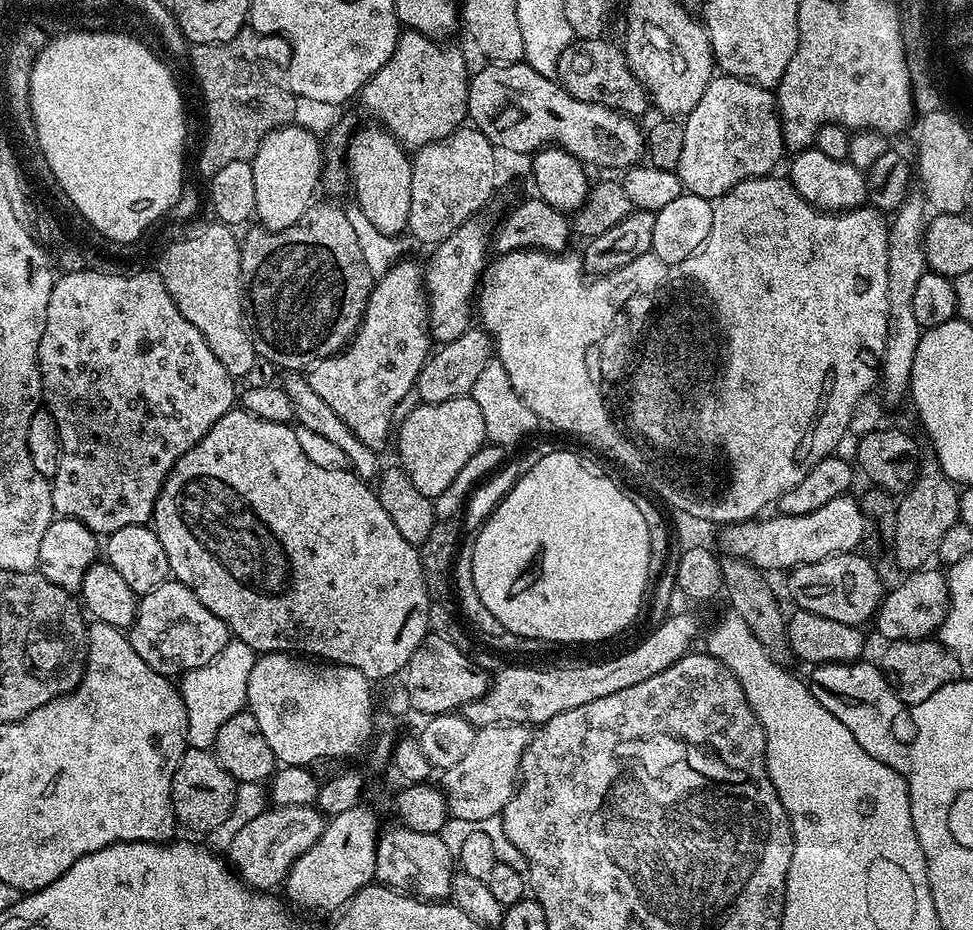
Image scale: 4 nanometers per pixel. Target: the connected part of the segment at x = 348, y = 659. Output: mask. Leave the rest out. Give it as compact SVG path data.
M234 406L226 414L222 414L222 418L218 418L218 422L214 422L212 429L194 446L190 446L190 450L186 450L186 454L182 454L182 458L178 458L178 462L174 462L174 466L169 470L168 476L164 480L162 490L156 499L150 526L156 531L158 534L158 542L162 542L162 547L166 550L168 570L174 579L182 582L190 590L194 590L194 594L198 594L198 602L202 602L202 606L206 606L206 610L210 610L210 614L218 614L218 618L222 618L222 622L226 622L229 633L231 633L235 639L246 642L246 646L253 648L257 654L263 654L265 652L303 654L305 657L319 658L324 662L354 666L354 670L362 670L362 674L366 674L368 680L379 682L379 680L388 680L391 676L399 677L404 669L407 668L410 658L414 654L414 650L418 650L418 646L422 643L424 637L429 635L428 607L430 605L430 597L428 595L428 587L424 581L424 575L422 574L419 547L410 542L406 542L406 538L402 538L402 534L398 534L398 529L394 527L394 521L390 519L390 514L386 514L386 510L382 510L382 502L376 497L375 491L373 491L365 481L361 480L355 472L348 468L343 468L342 470L325 470L323 466L317 466L314 462L310 462L310 458L306 458L306 454L302 451L302 446L298 443L296 428L293 427L292 424L266 422L262 418L254 418L254 414L245 412L244 409L239 406Z

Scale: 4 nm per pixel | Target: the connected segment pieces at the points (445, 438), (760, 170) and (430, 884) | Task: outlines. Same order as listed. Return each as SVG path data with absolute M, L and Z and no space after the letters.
M471 394L459 396L450 402L437 404L420 402L417 405L408 417L398 424L398 436L400 432L398 464L408 475L410 482L414 482L418 490L422 490L422 494L435 498L438 494L442 494L442 490L446 490L446 486L450 486L450 482L454 482L454 477L462 471L462 466L466 466L466 462L470 462L470 458L474 458L474 454L478 454L478 450L484 447L488 440L486 423L483 421L482 411L479 410Z
M713 75L706 90L702 90L698 106L694 106L694 110L688 113L683 125L682 158L678 158L678 166L674 171L689 196L715 202L743 180L756 180L760 176L775 173L776 163L786 156L775 95L769 89L751 84L748 80L739 80L737 76Z
M397 826L393 832L385 831L376 842L376 875L381 884L403 890L421 900L444 902L452 894L454 855L435 832L419 832Z

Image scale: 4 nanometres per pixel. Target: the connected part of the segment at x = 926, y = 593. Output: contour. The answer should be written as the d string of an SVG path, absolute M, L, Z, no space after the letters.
M925 566L909 572L897 588L889 587L884 601L874 617L876 632L884 642L894 640L927 640L939 633L948 613L948 577L943 571L935 572L932 566Z

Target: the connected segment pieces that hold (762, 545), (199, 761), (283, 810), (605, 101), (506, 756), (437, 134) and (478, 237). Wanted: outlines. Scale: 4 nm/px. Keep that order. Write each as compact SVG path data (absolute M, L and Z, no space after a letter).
M852 494L834 498L834 502L826 502L826 506L822 506L822 510L814 510L814 514L772 514L769 520L764 519L743 520L737 524L723 525L719 529L719 551L742 558L761 570L791 570L799 564L818 562L822 558L830 558L843 552L855 552L861 547L864 539L864 515L860 509L859 499L855 495L852 497Z
M188 748L172 779L172 805L177 825L192 832L212 834L225 822L235 806L238 781L218 762L207 748Z
M311 804L268 806L235 835L234 842L226 851L227 863L249 888L271 893L283 885L292 863L318 842L325 823L324 813Z
M608 38L573 39L572 44L562 50L562 58L558 58L555 79L575 100L618 109L633 118L640 117L650 106L648 92L638 82L623 49L617 43L611 44Z
M495 724L477 728L469 752L455 766L443 769L442 772L442 791L444 801L448 803L449 817L475 822L499 817L516 793L522 754L529 739L529 729L523 724Z
M411 30L401 31L394 54L390 54L390 62L374 74L359 92L358 100L364 103L373 121L387 128L388 133L404 145L405 149L415 150L430 142L438 142L446 138L465 123L468 115L468 82L470 67L468 60L455 48L452 42L441 42L439 39Z
M479 219L467 220L450 238L446 238L441 244L431 249L432 257L424 268L424 286L428 293L430 305L430 335L433 341L440 344L449 344L454 338L458 338L465 332L474 320L474 301L478 295L480 277L484 275L486 265L489 263L490 255L490 232L479 224Z

